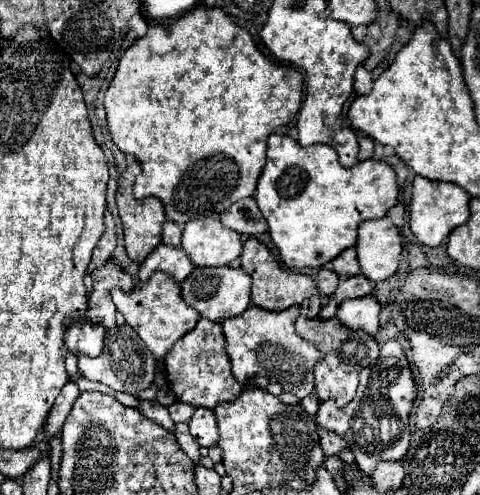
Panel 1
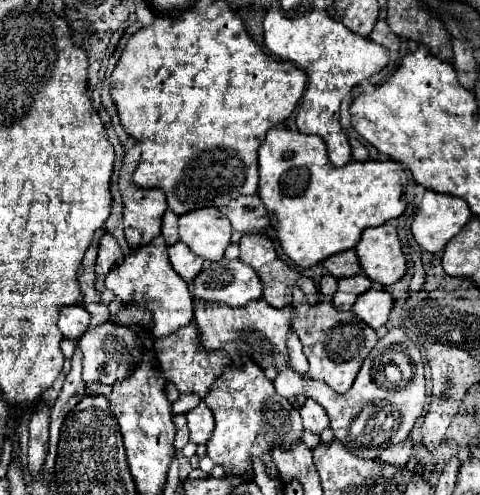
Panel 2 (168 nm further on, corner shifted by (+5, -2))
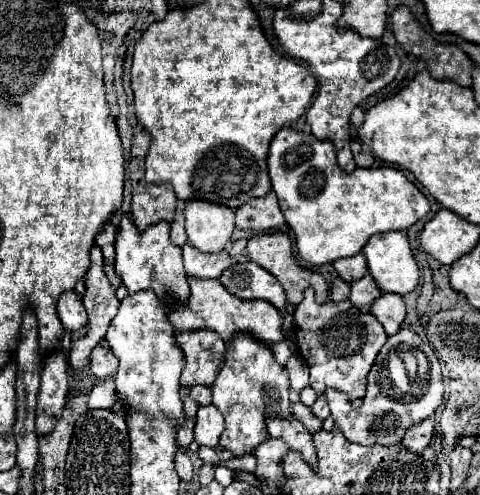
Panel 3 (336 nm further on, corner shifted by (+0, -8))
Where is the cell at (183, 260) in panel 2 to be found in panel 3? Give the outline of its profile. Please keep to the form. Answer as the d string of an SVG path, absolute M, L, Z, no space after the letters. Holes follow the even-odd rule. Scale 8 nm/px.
M185 244L181 250L185 260L185 272L191 278L213 280L213 278L219 278L221 272L233 264L227 250L217 254L201 254L197 248L191 248L189 244Z

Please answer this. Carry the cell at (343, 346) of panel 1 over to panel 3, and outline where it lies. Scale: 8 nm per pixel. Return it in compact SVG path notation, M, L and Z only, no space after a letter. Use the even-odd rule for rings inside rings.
M311 288L303 292L303 300L295 308L293 318L297 330L297 350L309 366L311 388L317 392L323 392L325 388L345 392L351 402L363 398L367 374L377 358L377 352L387 340L383 326L371 314L359 312L349 300L315 304Z

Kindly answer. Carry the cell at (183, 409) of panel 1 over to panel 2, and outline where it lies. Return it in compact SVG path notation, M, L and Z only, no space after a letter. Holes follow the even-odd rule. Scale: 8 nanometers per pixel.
M180 394L180 398L172 404L174 414L186 414L192 408L196 408L200 404L202 398L198 398L198 394Z

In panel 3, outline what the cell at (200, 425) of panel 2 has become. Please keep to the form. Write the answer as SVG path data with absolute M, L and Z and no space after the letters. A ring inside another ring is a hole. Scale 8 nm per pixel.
M209 404L209 406L201 406L197 412L197 424L195 424L195 442L199 446L217 446L219 436L225 430L225 420L221 416L221 412Z

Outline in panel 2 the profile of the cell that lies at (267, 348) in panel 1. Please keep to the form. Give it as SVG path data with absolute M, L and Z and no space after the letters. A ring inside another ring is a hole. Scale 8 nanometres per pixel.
M264 298L248 302L246 306L202 306L202 302L194 300L194 324L200 332L200 342L206 350L226 350L230 360L236 366L242 366L240 356L248 354L258 366L276 366L284 370L288 364L286 354L286 336L292 324L292 306L288 308L272 308Z

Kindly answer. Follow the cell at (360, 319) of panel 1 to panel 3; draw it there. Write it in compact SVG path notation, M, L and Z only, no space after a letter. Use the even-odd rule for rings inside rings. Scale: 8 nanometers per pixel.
M381 294L371 304L371 314L383 324L387 336L395 334L405 320L405 304L399 294Z

